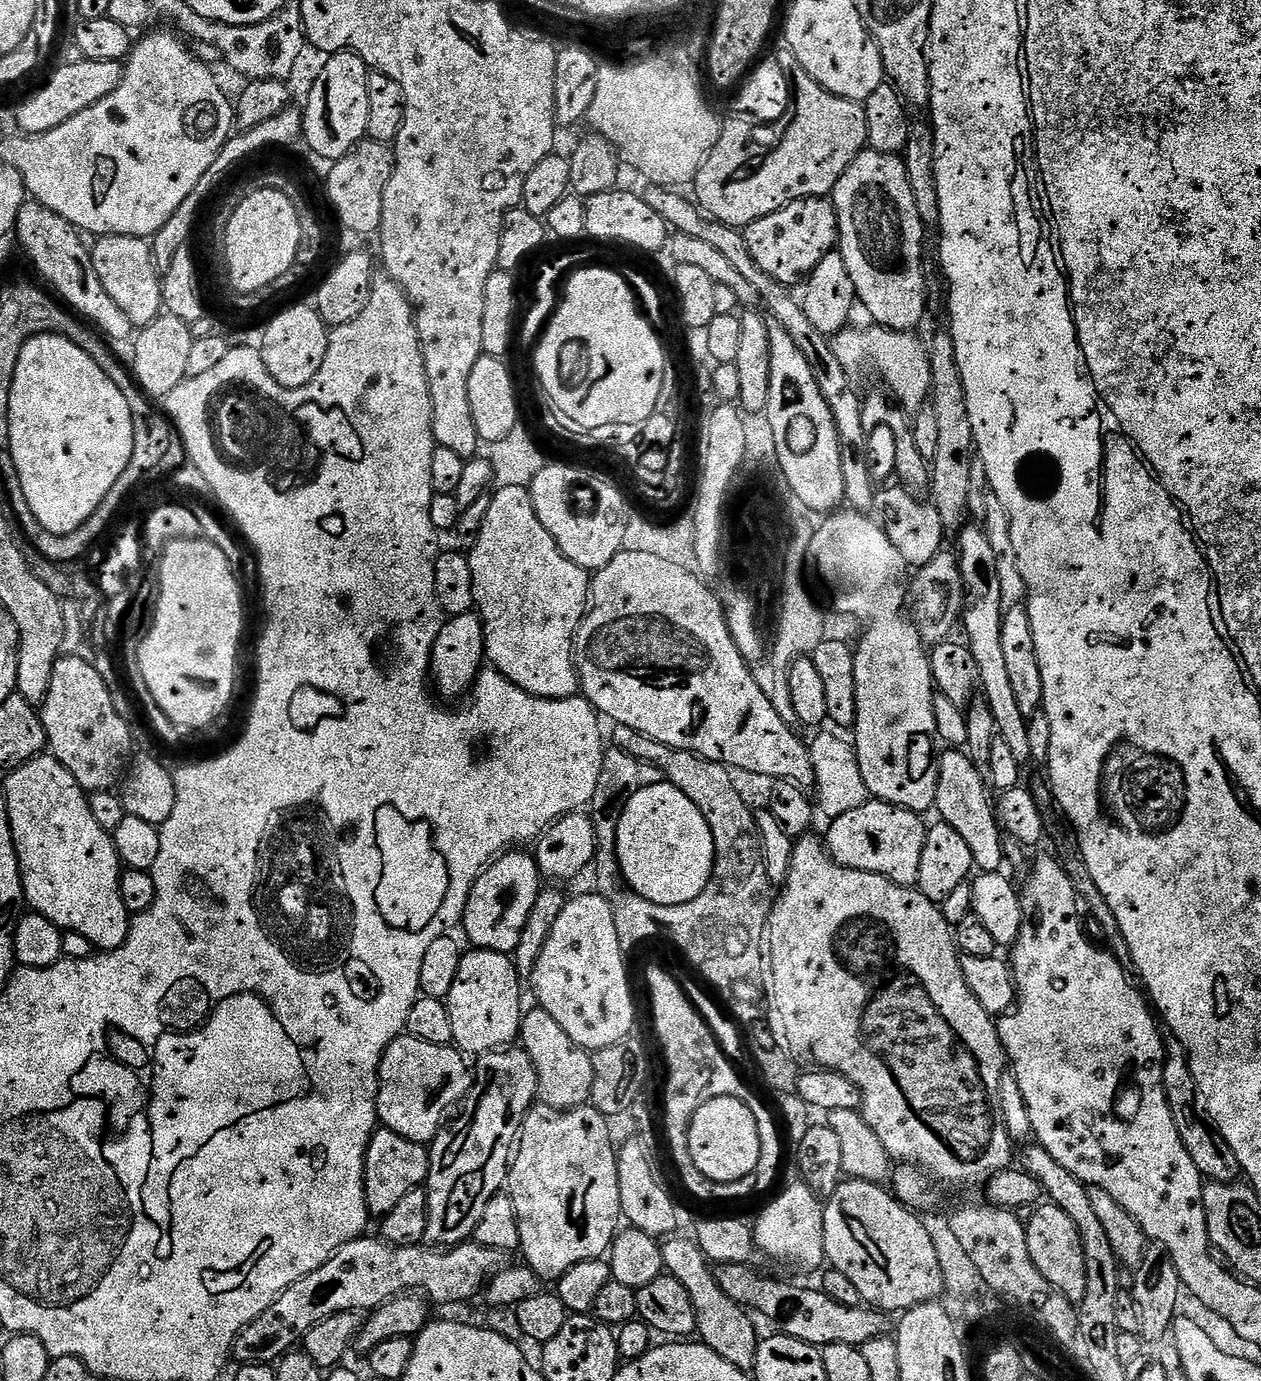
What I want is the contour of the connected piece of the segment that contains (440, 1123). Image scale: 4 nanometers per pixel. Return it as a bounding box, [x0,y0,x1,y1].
[376,1034,473,1145]

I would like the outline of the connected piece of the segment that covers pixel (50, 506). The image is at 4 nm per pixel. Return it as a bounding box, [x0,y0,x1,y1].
[10,331,134,536]

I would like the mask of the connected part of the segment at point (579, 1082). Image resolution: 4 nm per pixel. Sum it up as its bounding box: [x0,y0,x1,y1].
[518,1006,594,1112]

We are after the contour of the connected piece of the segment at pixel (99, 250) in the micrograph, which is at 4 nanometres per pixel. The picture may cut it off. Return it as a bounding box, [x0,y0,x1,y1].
[90,236,162,329]

